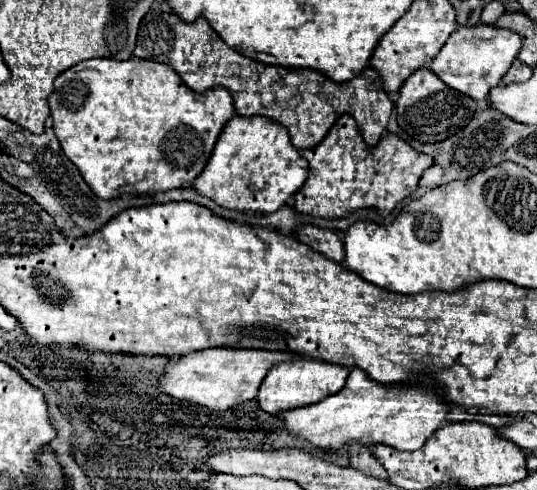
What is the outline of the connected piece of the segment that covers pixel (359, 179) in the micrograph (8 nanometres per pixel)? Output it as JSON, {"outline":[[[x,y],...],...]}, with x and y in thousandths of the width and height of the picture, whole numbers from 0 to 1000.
{"outline":[[[637,235],[596,296],[566,304],[559,316],[574,329],[577,357],[547,398],[547,422],[551,431],[585,443],[641,443],[674,422],[700,422],[719,443],[741,410],[764,402],[778,386],[786,353],[808,337],[801,316],[778,312],[734,271],[719,271],[700,300],[689,300],[678,292],[670,263],[652,235]]]}

